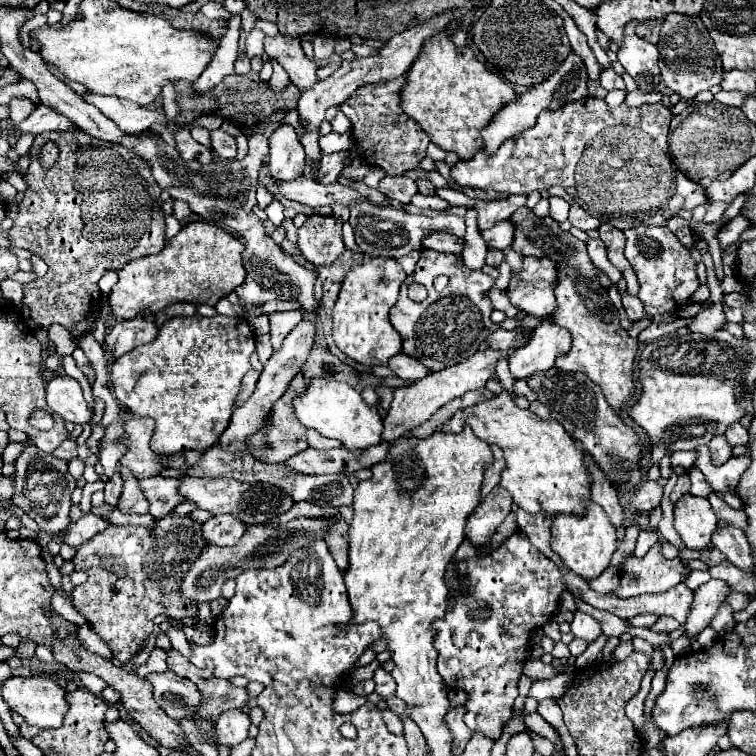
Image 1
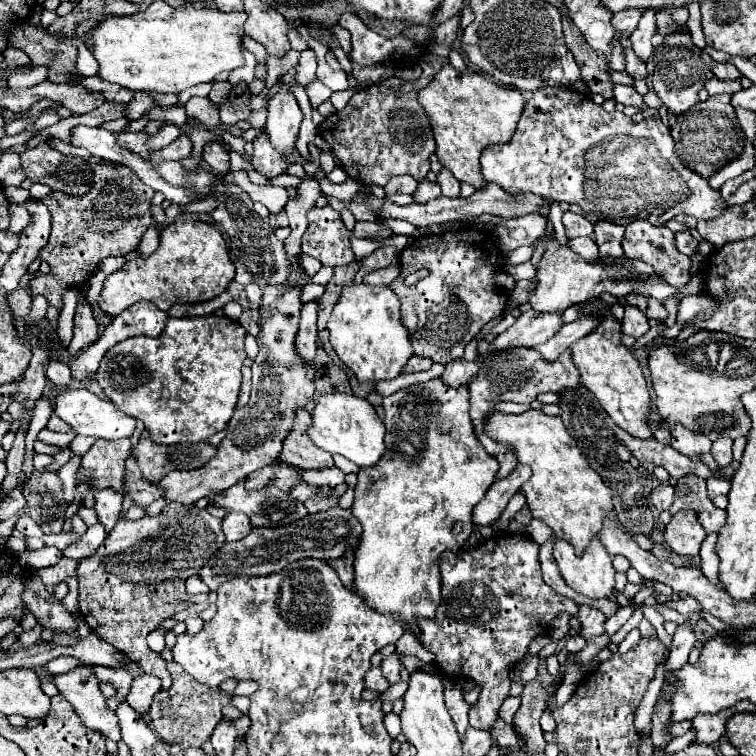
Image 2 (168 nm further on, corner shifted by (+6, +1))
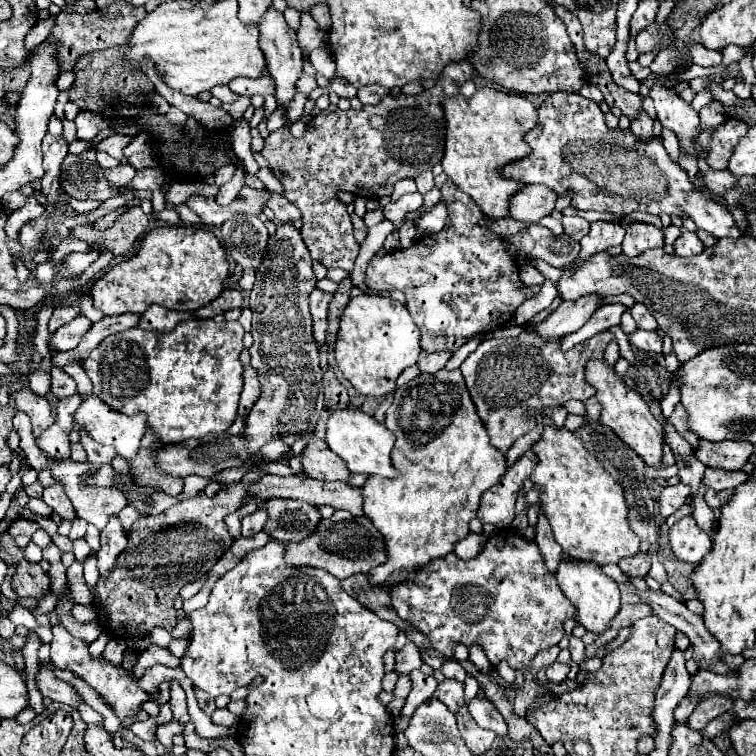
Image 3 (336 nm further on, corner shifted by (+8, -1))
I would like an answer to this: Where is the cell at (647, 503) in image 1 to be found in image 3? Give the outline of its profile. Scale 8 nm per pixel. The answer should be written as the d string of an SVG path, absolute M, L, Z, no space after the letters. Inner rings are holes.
M679 483L675 487L665 487L661 497L659 497L659 507L661 507L661 515L669 517L671 513L675 513L681 505L685 505L691 497L691 487Z

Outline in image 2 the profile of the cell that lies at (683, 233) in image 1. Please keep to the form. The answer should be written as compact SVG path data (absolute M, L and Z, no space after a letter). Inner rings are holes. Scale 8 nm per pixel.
M683 231L683 233L675 233L675 245L681 253L685 255L693 255L697 251L697 245L699 241L689 233L689 231Z

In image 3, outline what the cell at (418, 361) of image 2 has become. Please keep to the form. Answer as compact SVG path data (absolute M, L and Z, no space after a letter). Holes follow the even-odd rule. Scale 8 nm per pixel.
M439 351L439 353L431 353L431 355L423 355L419 359L419 369L425 373L435 373L439 369L443 369L447 365L447 361L451 359L451 351Z

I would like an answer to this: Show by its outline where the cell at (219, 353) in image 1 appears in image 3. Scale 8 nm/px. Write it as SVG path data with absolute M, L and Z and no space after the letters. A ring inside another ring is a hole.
M193 319L193 321L183 321L179 323L173 331L169 333L161 333L161 331L143 331L143 329L131 329L131 331L123 331L123 333L117 333L117 335L109 335L105 337L99 347L95 347L95 351L91 351L91 355L81 363L87 377L91 379L93 383L93 395L99 397L103 403L107 403L111 409L115 411L121 411L125 415L133 415L137 411L143 411L147 413L147 423L149 427L155 431L155 435L163 441L163 443L181 443L185 439L201 439L203 435L211 433L211 431L227 431L235 417L237 417L237 407L239 407L239 395L241 395L241 389L243 389L243 365L239 361L239 353L243 349L243 327L239 325L239 321L213 321L213 319Z

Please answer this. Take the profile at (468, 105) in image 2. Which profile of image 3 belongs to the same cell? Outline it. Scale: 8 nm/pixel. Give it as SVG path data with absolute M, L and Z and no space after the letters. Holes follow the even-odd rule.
M485 87L469 101L461 95L447 99L443 109L447 115L447 143L441 161L443 171L481 207L489 219L509 217L509 199L521 191L525 183L505 179L501 169L531 153L531 147L525 143L525 135L537 125L537 107L527 97L507 95Z

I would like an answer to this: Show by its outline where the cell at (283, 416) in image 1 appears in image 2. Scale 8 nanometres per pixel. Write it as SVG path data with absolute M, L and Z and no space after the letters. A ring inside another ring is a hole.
M297 407L295 425L285 437L283 449L277 461L297 465L301 469L323 469L333 465L331 455L321 451L317 445L313 445L313 441L309 441L309 435L305 433L305 429L309 427L309 421L311 421L309 411L305 407Z

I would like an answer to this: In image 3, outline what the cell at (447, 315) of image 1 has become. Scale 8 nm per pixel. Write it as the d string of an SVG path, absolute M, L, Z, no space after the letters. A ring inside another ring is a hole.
M445 181L439 189L441 201L447 203L447 223L439 233L431 233L415 241L409 249L391 251L385 255L373 255L367 267L365 285L371 291L381 289L399 289L407 297L407 311L413 317L415 325L421 329L421 349L427 353L435 351L457 351L469 337L475 333L493 333L497 327L509 323L517 311L517 307L529 299L529 295L521 293L525 287L519 279L519 267L507 251L505 241L495 235L491 229L483 229L481 221L485 221L483 211L475 205L455 183Z

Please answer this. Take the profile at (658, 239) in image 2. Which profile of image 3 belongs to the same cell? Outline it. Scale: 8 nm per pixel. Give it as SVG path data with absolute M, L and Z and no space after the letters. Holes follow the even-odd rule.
M631 221L625 229L627 235L623 239L623 253L627 257L635 257L651 247L663 247L663 231L651 223Z

